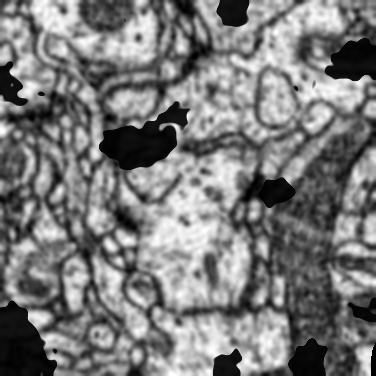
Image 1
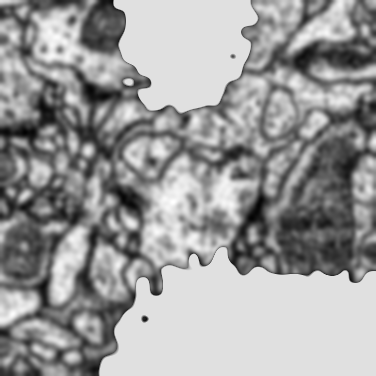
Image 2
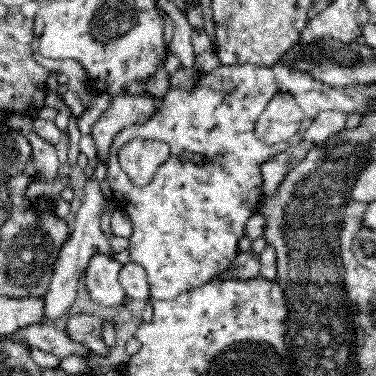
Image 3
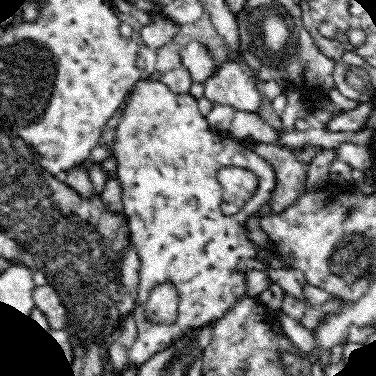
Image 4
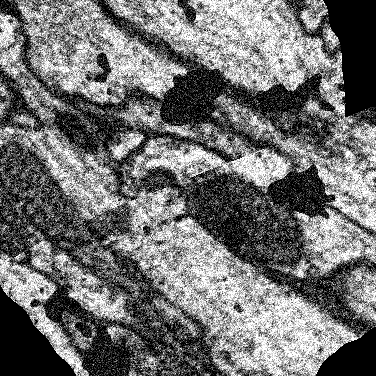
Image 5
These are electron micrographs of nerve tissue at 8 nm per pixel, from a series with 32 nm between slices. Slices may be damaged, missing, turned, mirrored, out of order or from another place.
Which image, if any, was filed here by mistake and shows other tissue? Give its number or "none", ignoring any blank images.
5

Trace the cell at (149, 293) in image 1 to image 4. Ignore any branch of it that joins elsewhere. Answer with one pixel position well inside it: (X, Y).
(177, 80)

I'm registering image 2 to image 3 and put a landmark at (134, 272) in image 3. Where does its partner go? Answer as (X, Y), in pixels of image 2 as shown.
(139, 267)

